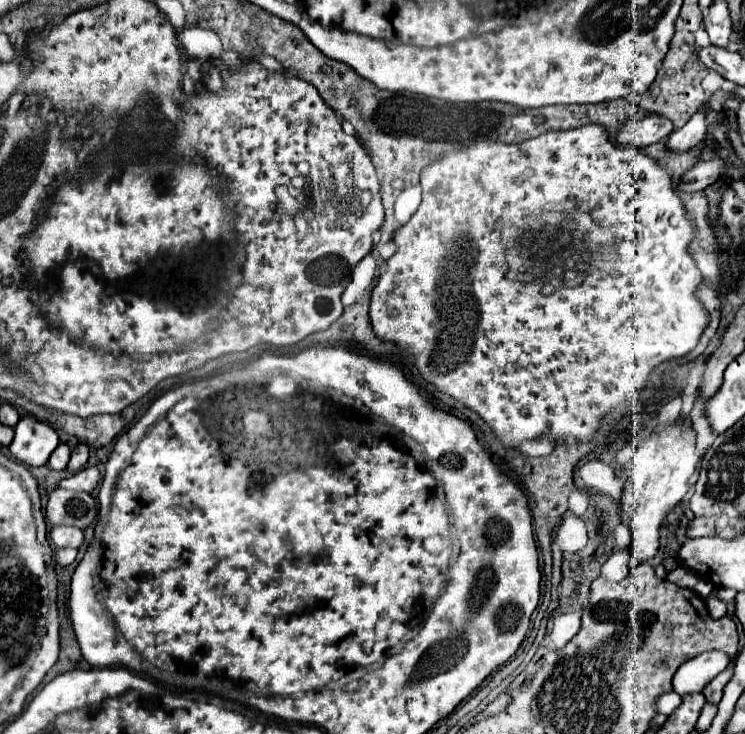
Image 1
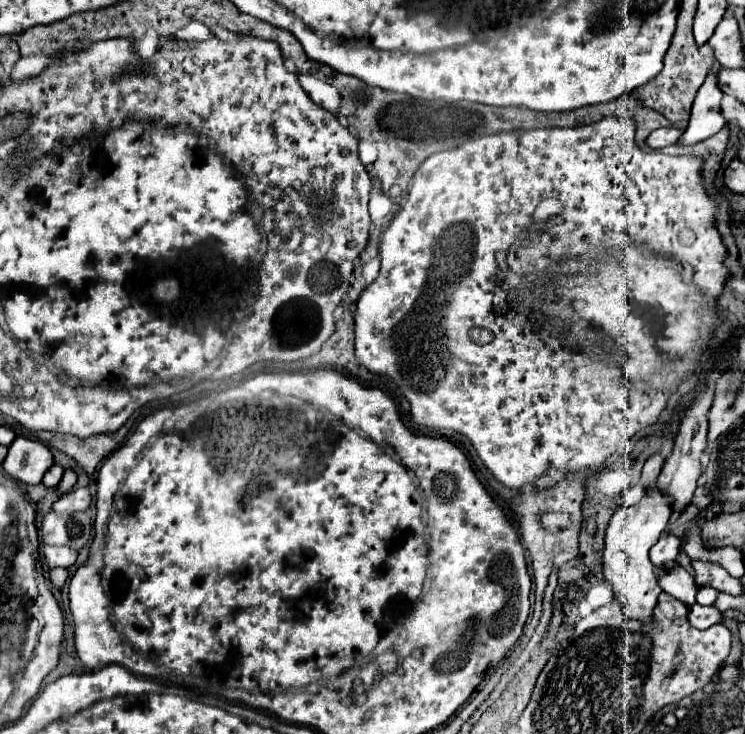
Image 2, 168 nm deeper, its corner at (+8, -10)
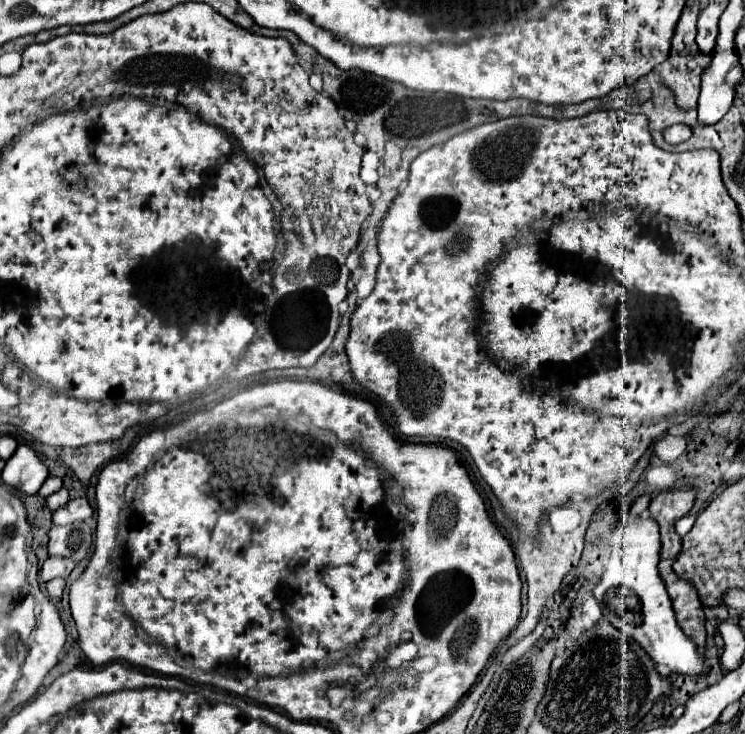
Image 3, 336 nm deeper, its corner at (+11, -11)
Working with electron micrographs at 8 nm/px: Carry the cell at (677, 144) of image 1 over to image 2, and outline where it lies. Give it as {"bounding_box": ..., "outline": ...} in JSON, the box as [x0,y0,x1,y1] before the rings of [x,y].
{"bounding_box":[678,62,726,144],"outline":[[[714,62],[712,70],[706,76],[706,82],[700,86],[698,96],[692,106],[688,128],[684,130],[678,144],[698,144],[698,142],[714,136],[720,128],[724,128],[726,118],[720,112],[720,100],[724,94],[716,82],[718,68],[720,68],[720,64]]]}

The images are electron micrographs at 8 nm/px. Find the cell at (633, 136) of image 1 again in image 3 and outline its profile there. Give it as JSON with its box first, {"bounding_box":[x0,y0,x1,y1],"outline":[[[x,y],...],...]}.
{"bounding_box":[663,125,691,145],"outline":[[[671,125],[671,127],[667,127],[663,131],[663,137],[665,137],[667,143],[673,143],[675,145],[675,143],[687,141],[691,137],[691,131],[689,131],[687,125]]]}

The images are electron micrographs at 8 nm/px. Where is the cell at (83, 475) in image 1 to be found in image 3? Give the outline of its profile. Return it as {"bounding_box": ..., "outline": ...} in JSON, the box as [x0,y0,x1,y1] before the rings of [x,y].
{"bounding_box":[53,497,93,523],"outline":[[[85,497],[71,499],[67,505],[57,509],[53,513],[53,523],[75,523],[75,521],[85,521],[93,515],[93,509]]]}

